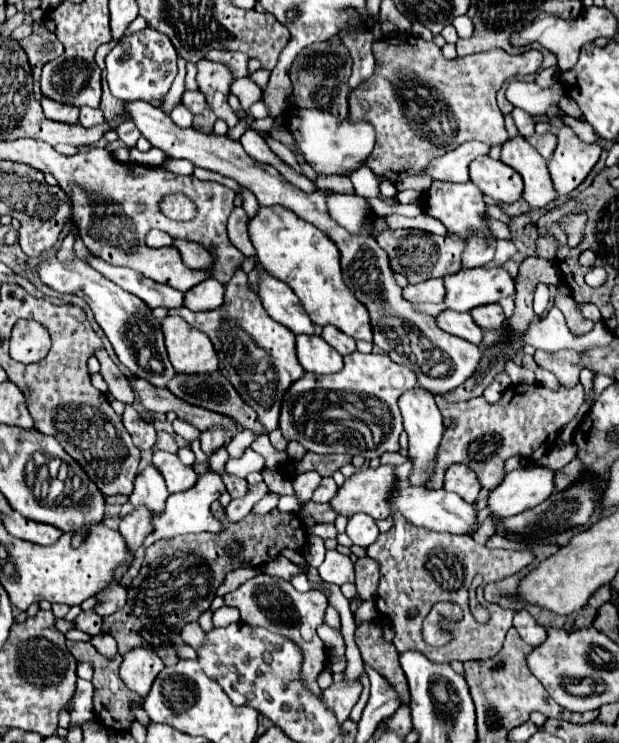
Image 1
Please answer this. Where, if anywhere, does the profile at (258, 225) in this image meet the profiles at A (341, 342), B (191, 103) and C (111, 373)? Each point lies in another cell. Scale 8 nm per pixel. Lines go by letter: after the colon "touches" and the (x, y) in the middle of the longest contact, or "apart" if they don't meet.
A: touches (340, 331)
B: apart
C: apart

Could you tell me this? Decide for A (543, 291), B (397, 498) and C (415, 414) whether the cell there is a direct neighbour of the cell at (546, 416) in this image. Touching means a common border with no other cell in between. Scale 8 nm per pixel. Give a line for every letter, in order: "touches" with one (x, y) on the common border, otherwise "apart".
A: apart
B: touches (432, 489)
C: touches (434, 458)

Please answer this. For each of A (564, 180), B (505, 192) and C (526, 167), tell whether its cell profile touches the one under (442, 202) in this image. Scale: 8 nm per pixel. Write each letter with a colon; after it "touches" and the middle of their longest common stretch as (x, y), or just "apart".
A: apart
B: touches (477, 187)
C: apart

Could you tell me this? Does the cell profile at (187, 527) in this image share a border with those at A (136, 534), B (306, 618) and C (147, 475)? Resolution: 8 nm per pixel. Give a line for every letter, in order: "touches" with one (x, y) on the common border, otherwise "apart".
A: touches (151, 522)
B: apart
C: touches (163, 506)

